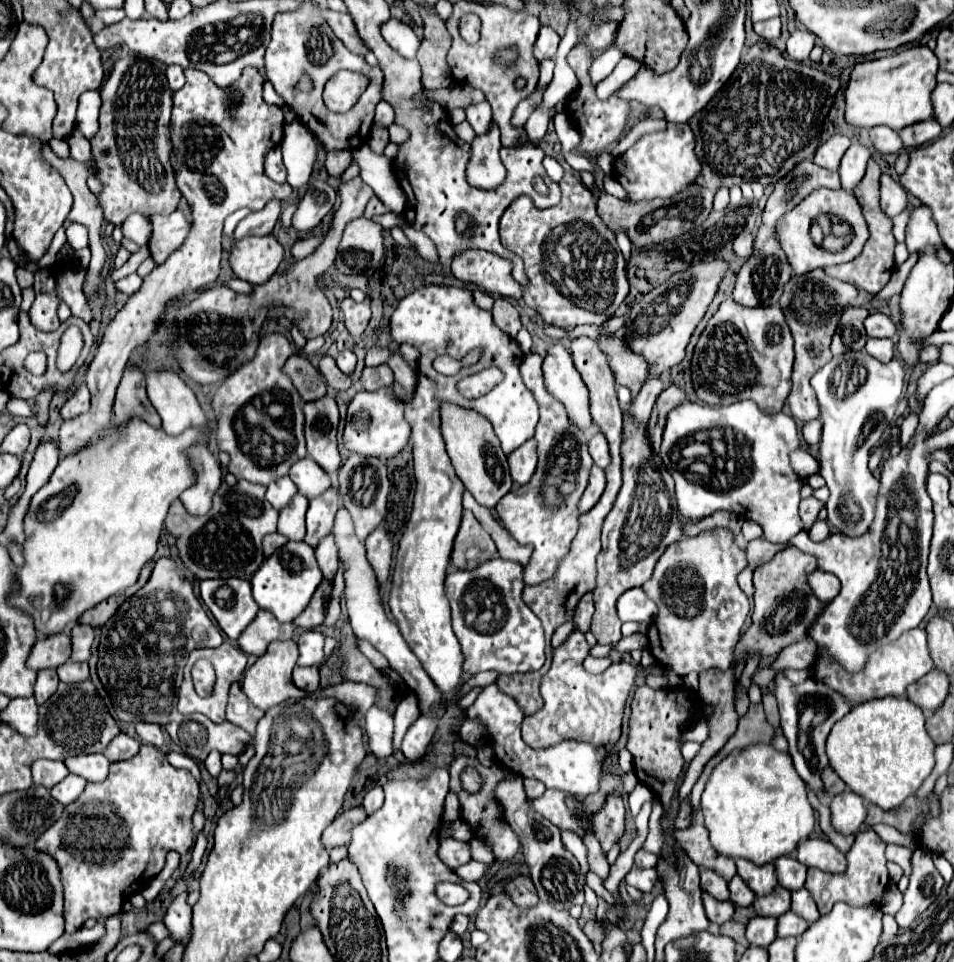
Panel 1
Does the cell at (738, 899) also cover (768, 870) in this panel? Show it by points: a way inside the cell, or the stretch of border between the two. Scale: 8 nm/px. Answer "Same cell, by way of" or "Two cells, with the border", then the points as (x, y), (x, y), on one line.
Two cells, with the border (737, 874), (747, 883), (756, 896)

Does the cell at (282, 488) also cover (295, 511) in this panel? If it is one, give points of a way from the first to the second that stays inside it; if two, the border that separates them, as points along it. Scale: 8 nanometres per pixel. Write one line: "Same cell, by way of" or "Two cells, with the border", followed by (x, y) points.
Two cells, with the border (279, 512), (281, 511), (281, 509), (283, 509), (283, 507), (286, 507), (289, 504), (289, 501), (291, 501), (291, 499), (298, 492)

